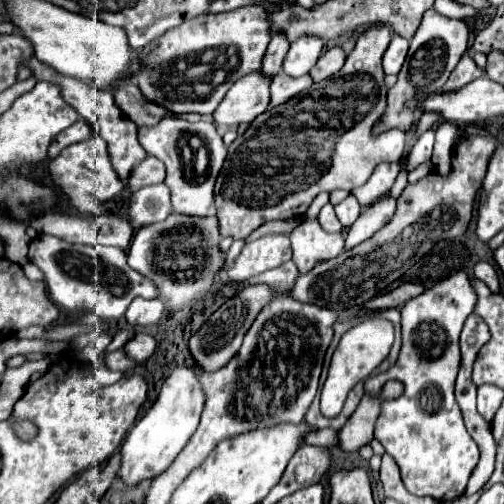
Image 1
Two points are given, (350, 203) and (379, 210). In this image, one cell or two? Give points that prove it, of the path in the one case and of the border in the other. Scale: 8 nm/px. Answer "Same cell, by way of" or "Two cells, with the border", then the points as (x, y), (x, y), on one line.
Two cells, with the border (346, 230), (349, 229), (358, 220), (358, 217), (361, 215), (362, 207)

